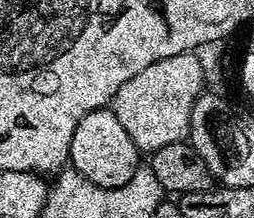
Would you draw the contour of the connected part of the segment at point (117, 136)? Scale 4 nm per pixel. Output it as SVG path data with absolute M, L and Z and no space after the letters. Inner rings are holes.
M103 108L88 112L78 121L72 132L68 155L69 165L77 174L82 174L89 182L100 188L120 188L120 184L128 184L128 180L132 180L132 176L140 169L138 157L140 157L138 145L131 140L128 132L124 132L120 120L116 120L113 109Z

